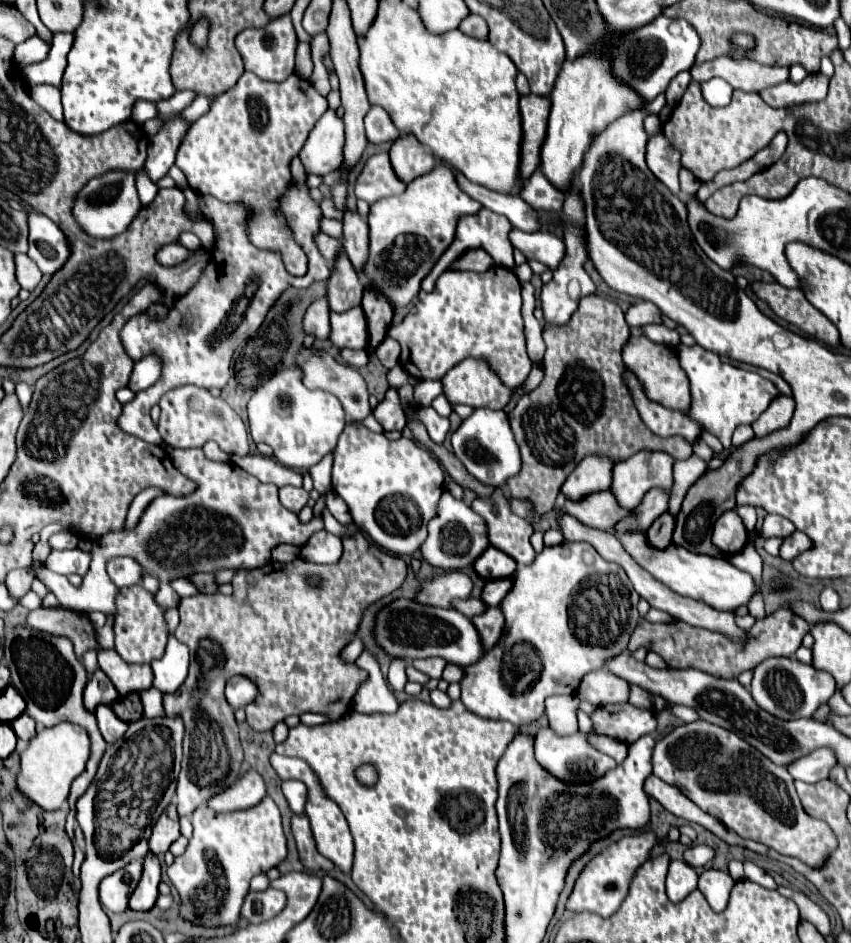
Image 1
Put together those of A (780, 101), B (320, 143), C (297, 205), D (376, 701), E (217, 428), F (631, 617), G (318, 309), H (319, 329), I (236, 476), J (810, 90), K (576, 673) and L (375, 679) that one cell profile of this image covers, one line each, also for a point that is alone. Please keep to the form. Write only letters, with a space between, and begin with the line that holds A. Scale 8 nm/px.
A J
B
C
D L
E
F K
G H
I

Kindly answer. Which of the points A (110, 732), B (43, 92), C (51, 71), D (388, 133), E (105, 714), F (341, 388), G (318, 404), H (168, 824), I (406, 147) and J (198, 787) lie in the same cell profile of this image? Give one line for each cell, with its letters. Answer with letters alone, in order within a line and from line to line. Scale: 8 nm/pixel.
A E
B
C
D
F
G
H
I
J

